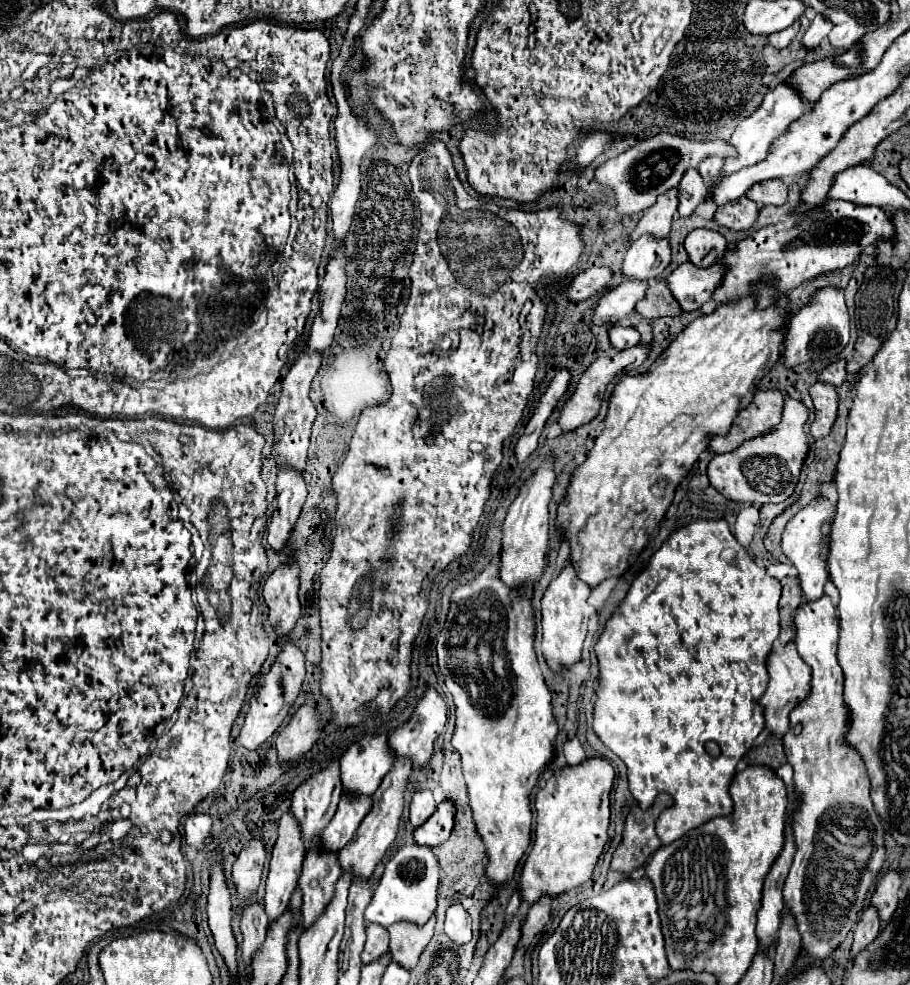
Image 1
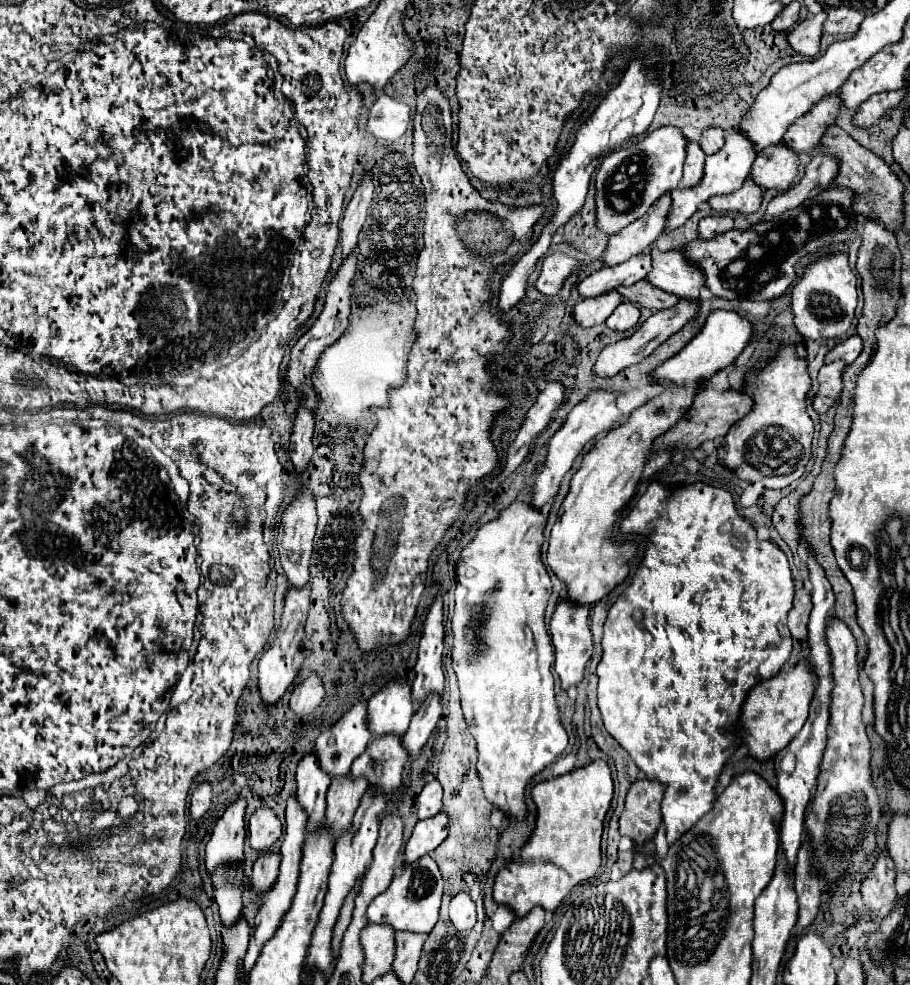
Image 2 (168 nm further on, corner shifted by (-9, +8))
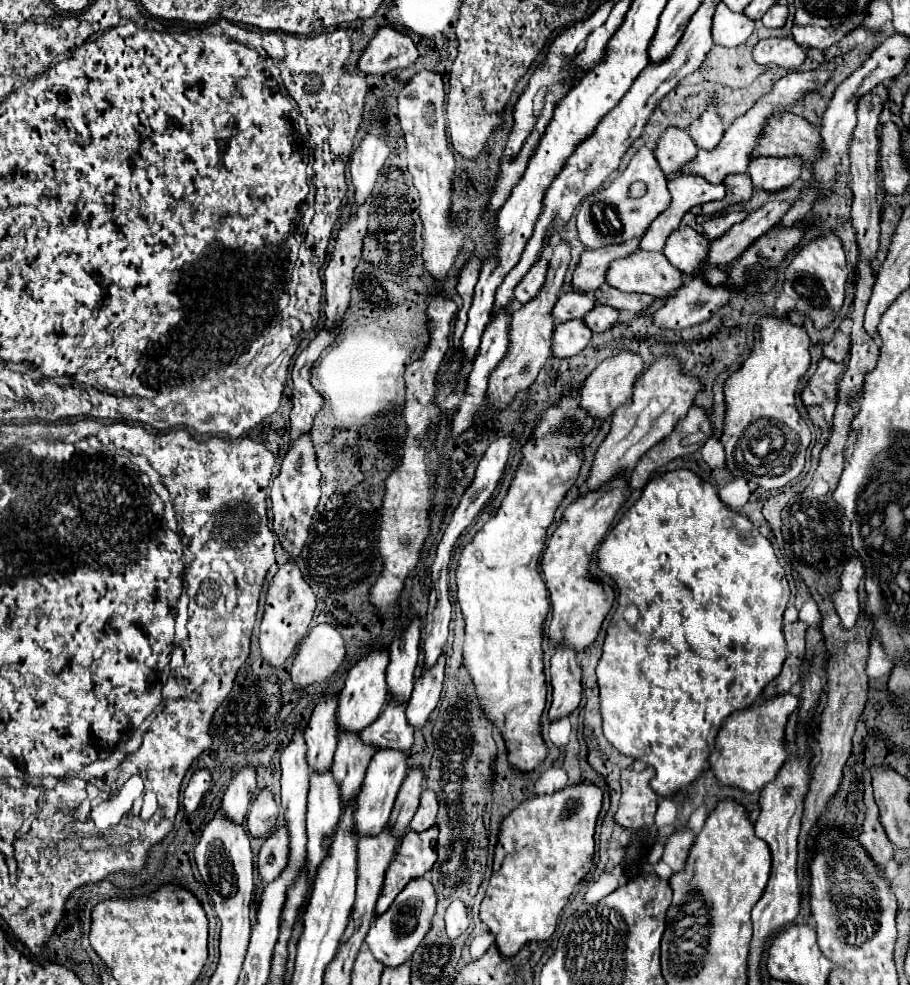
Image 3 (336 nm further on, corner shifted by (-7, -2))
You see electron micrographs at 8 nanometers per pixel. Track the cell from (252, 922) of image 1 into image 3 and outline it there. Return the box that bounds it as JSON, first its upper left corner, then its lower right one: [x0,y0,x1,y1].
[258,823,288,881]

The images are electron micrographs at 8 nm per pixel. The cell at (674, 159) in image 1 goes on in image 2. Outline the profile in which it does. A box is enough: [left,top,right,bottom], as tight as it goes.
[596,127,688,233]

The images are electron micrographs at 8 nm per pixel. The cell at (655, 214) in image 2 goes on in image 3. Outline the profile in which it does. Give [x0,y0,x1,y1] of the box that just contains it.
[572,239,640,293]

